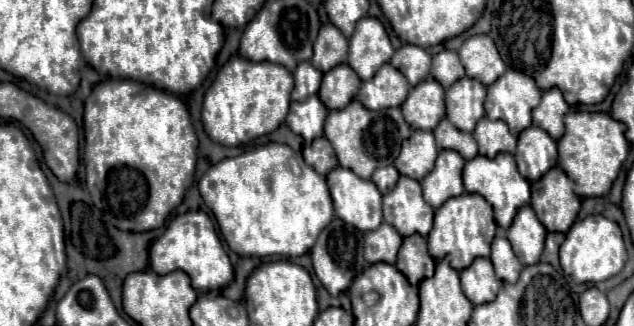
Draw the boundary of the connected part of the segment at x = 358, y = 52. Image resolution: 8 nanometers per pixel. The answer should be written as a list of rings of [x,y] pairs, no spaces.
[[[364,18],[360,24],[356,24],[356,32],[350,38],[348,66],[362,80],[370,80],[382,64],[390,62],[392,54],[394,48],[380,20]]]

